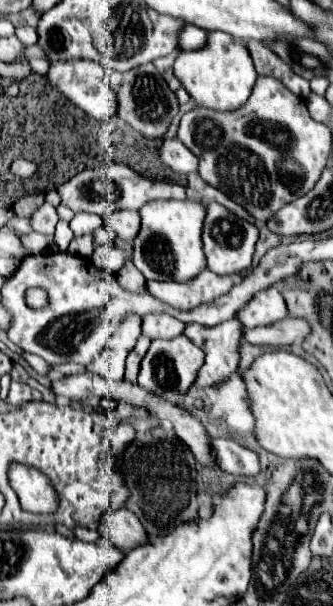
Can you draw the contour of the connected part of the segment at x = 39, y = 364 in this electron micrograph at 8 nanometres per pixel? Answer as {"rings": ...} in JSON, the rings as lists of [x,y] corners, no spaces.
{"rings":[[[21,353],[20,355],[32,368],[42,375],[46,375],[46,373],[52,370],[51,366],[46,364],[46,361],[37,355],[30,355],[30,353]]]}

